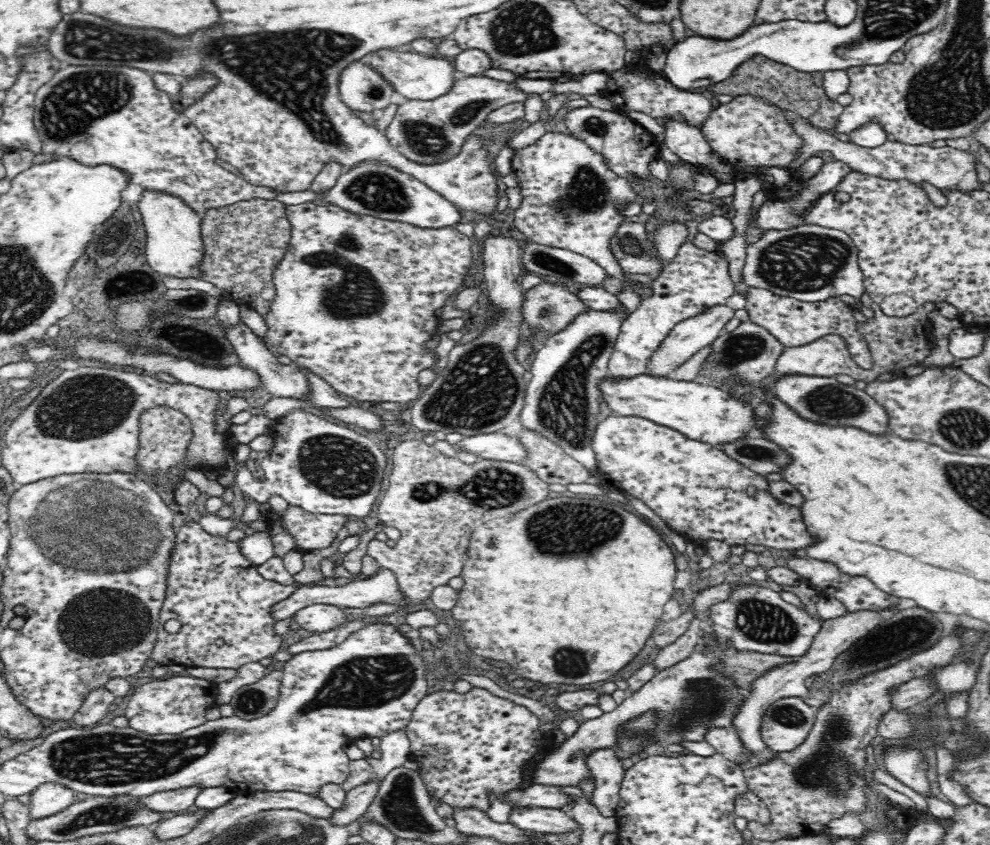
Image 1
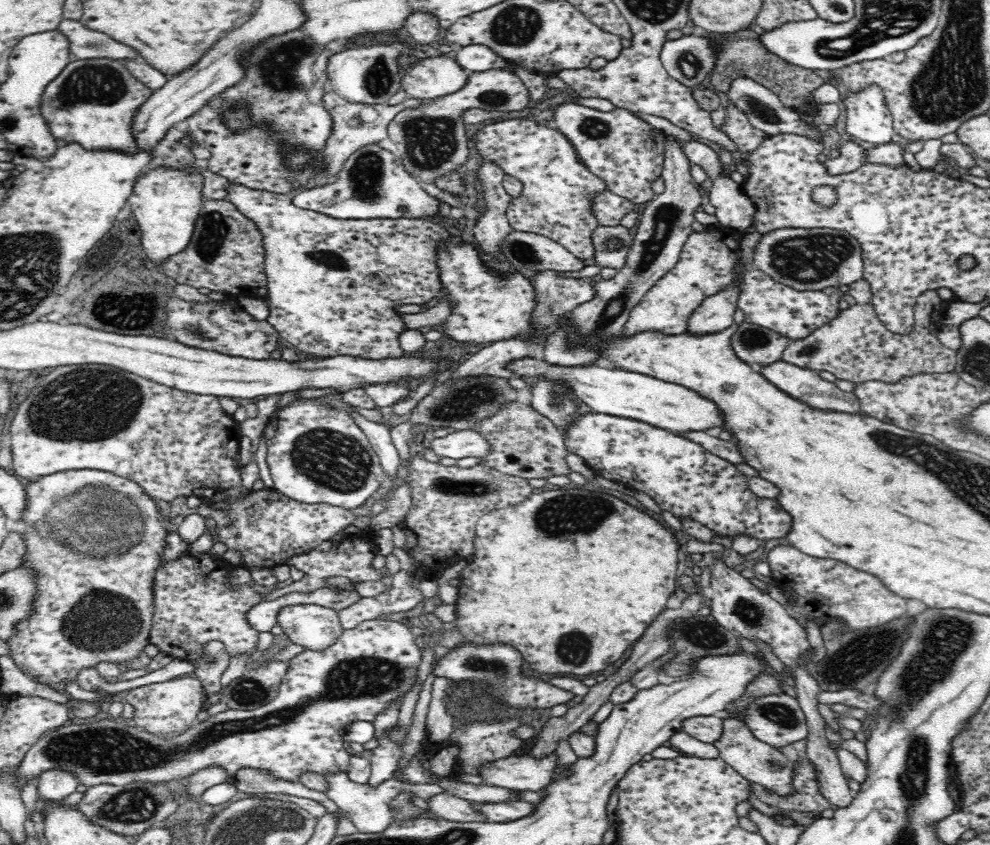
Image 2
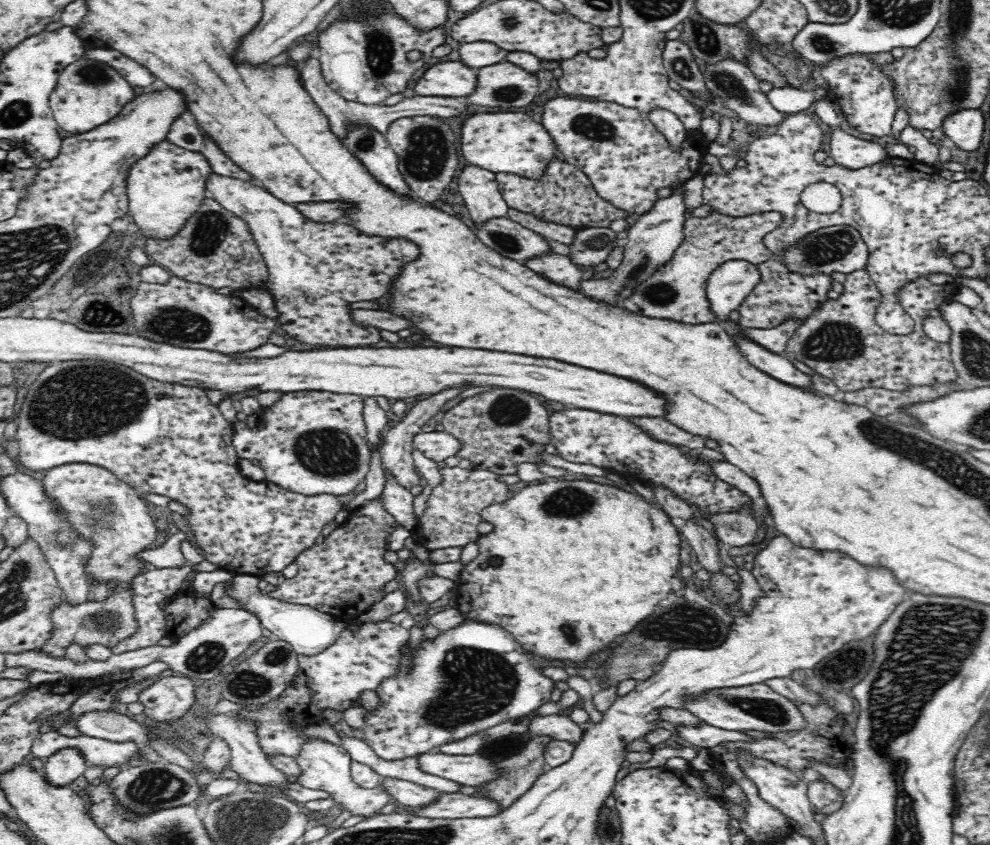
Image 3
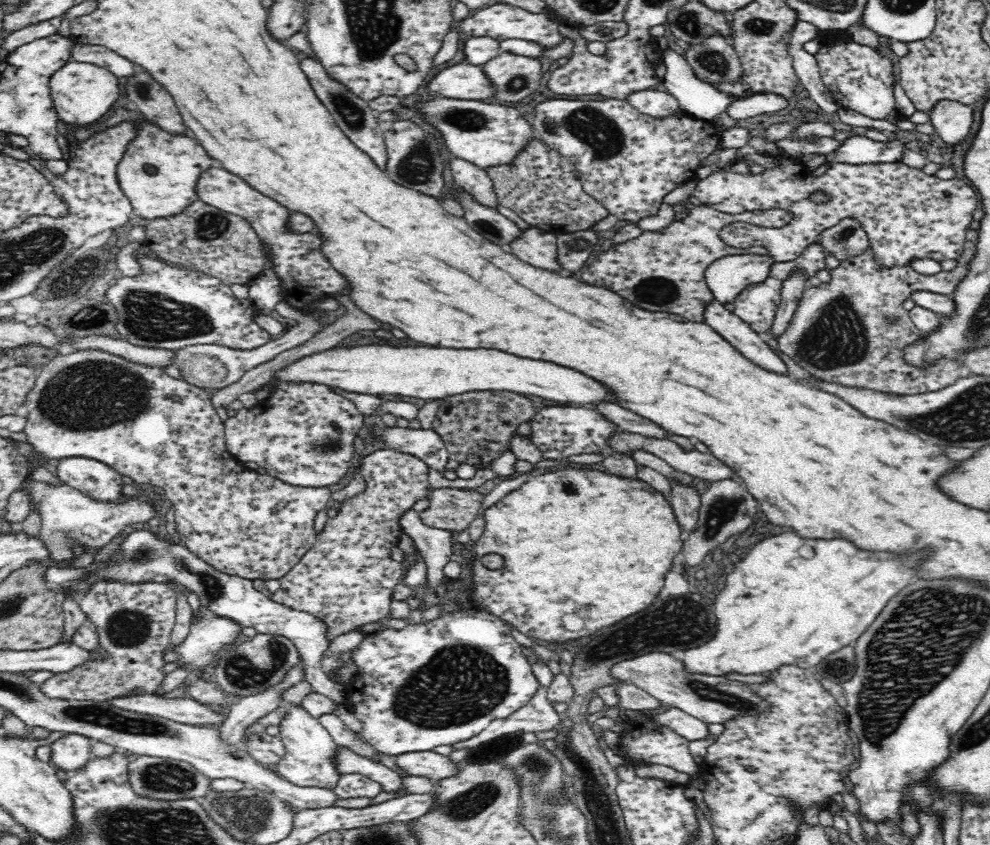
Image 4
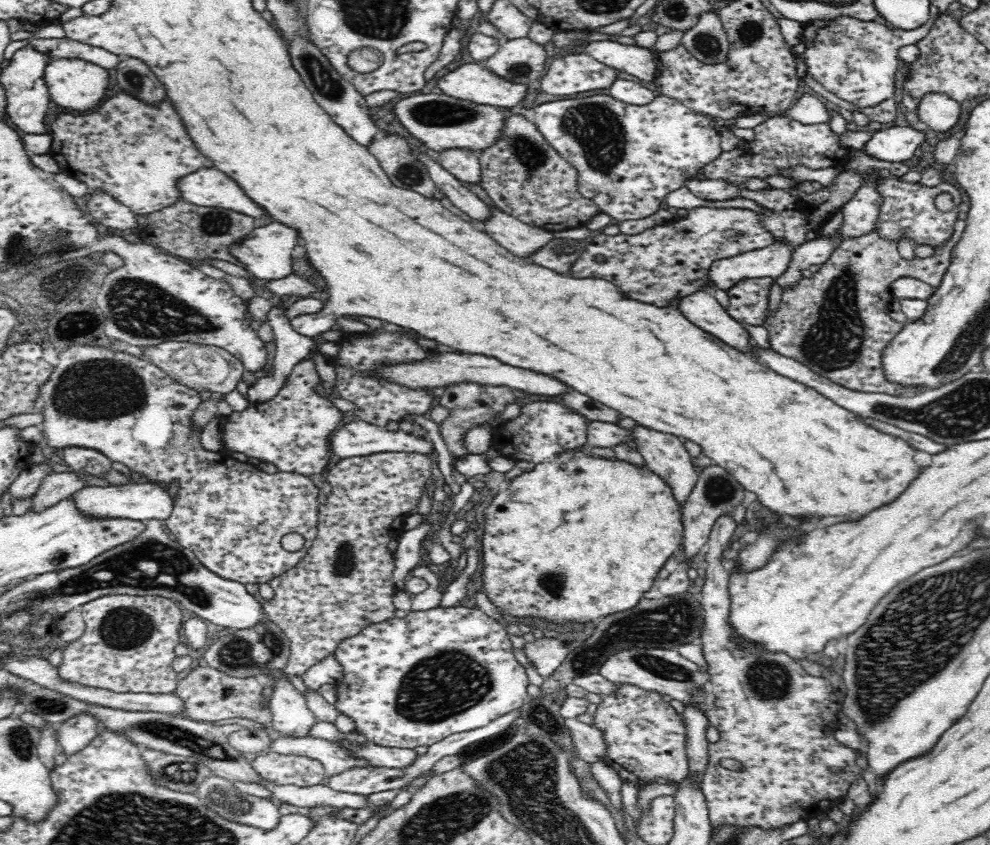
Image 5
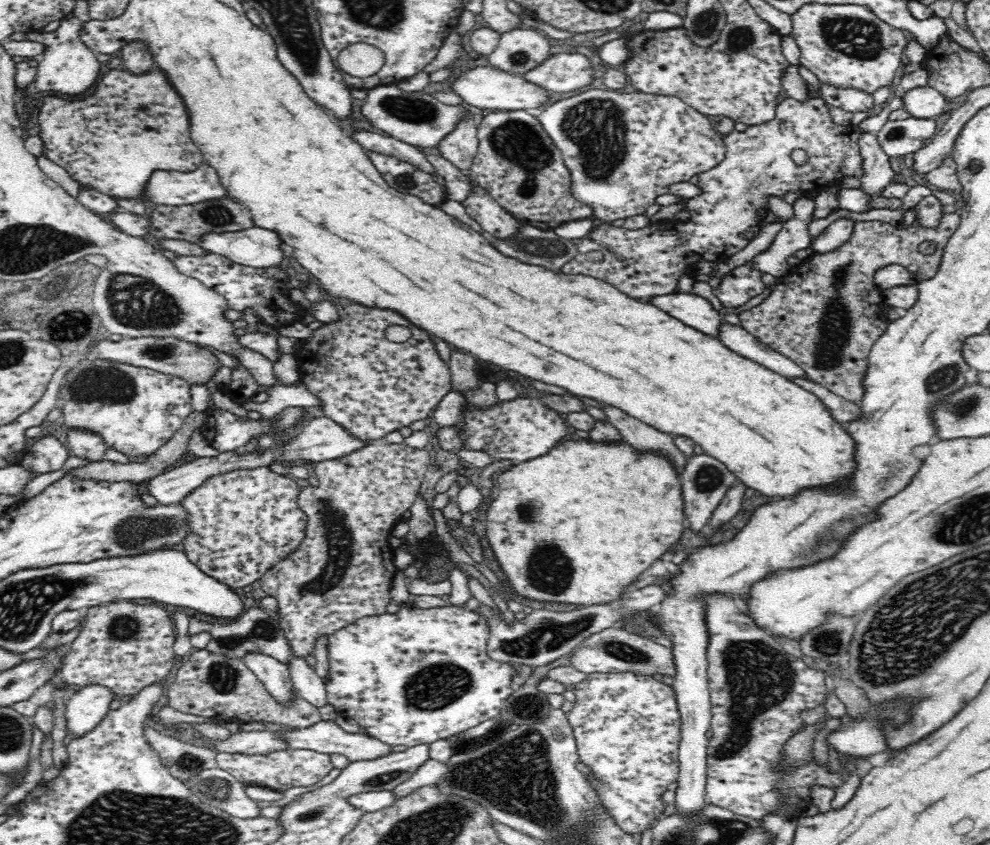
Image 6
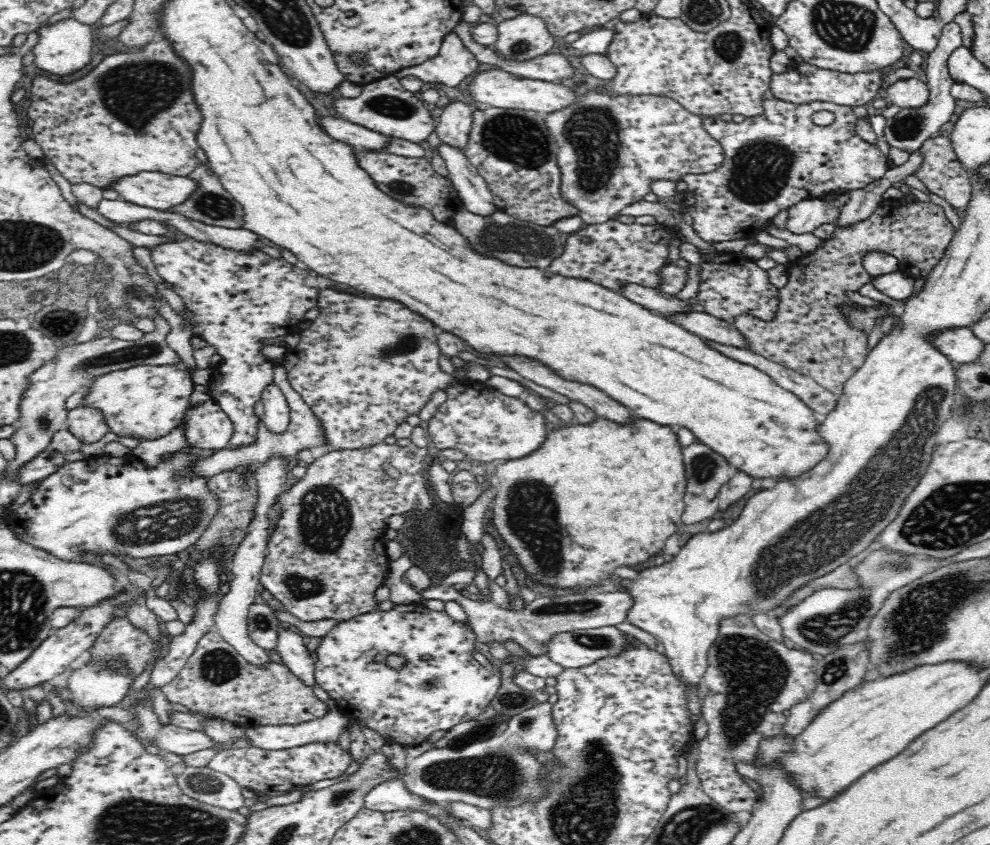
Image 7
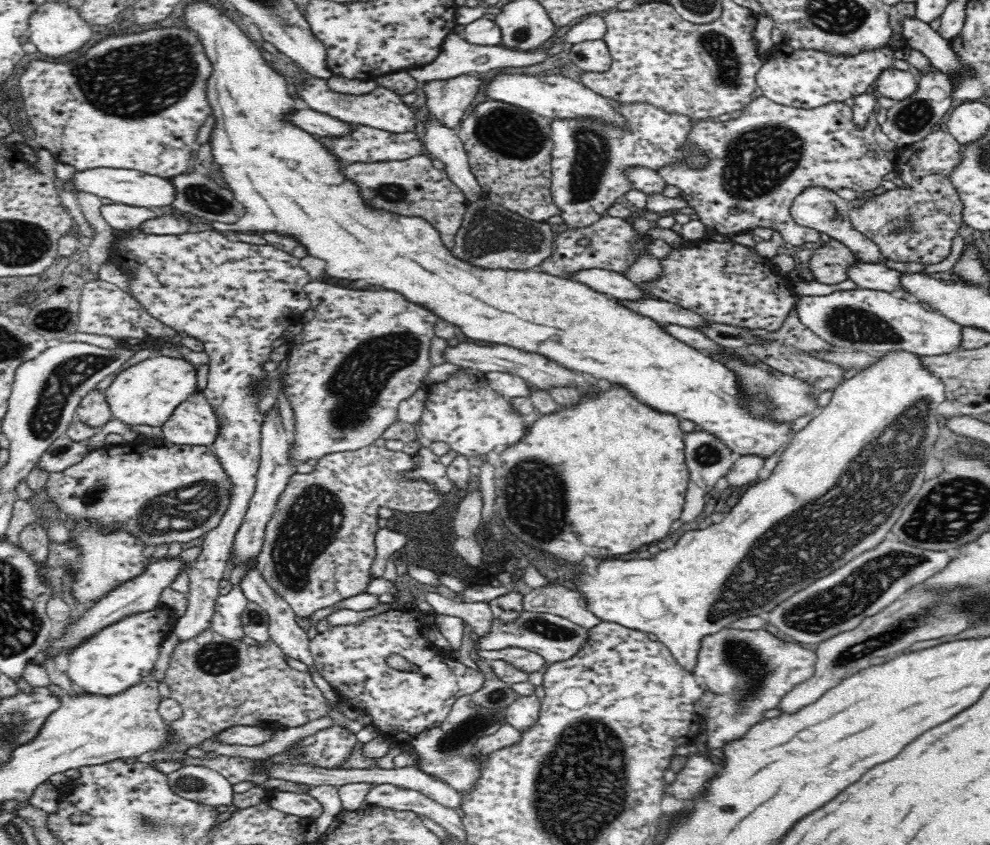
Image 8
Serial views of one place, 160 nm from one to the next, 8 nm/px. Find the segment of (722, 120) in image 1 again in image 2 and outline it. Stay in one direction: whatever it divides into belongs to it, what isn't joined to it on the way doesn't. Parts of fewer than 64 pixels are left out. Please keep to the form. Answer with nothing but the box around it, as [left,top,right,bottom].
[721,103,770,154]

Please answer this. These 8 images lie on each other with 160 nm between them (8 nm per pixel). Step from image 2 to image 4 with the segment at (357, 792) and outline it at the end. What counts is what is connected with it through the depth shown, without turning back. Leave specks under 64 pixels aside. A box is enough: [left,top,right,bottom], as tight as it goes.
[274,702,341,789]

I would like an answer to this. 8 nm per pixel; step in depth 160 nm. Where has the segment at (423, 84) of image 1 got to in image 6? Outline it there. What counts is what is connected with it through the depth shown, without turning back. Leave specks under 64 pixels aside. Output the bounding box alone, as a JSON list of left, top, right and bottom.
[452,66,549,111]

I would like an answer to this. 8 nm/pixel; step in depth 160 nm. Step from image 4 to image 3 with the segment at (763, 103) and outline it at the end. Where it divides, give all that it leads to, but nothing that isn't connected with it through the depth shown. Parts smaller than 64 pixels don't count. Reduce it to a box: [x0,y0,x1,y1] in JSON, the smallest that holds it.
[764,87,827,113]

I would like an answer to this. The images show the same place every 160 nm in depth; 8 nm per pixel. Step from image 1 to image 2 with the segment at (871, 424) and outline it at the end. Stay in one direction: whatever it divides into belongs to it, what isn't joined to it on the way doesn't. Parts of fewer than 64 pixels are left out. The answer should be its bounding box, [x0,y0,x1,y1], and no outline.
[758,361,860,413]

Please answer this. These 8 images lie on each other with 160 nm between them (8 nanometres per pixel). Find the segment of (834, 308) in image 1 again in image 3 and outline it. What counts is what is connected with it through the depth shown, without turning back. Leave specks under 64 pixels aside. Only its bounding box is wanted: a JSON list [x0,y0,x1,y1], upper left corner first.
[737,258,833,330]

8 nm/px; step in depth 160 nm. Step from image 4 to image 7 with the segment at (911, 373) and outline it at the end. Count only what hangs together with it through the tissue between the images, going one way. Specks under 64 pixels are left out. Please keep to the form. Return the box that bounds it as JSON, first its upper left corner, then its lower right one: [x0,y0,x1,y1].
[732,193,954,395]

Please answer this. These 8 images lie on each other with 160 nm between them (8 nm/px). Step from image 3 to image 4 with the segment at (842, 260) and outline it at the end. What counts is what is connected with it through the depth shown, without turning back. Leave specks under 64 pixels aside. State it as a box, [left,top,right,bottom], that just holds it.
[818,216,870,260]

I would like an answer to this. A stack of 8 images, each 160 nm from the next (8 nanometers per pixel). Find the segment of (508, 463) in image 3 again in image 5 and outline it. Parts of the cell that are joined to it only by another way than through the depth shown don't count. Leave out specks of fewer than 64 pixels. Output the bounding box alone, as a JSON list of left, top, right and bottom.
[437,382,516,458]

